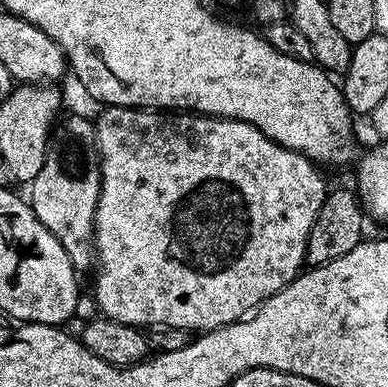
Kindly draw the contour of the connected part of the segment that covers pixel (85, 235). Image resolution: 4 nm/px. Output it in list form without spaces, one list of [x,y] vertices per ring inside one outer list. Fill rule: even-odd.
[[[71,115],[67,120],[54,128],[53,138],[50,140],[47,156],[41,165],[41,173],[31,180],[29,184],[29,202],[31,208],[35,210],[35,216],[61,241],[65,253],[69,253],[69,261],[75,267],[76,272],[83,273],[87,266],[93,263],[93,236],[95,233],[95,210],[99,200],[99,190],[101,189],[101,173],[99,172],[99,146],[95,136],[94,122],[89,118],[82,119],[79,115]]]

